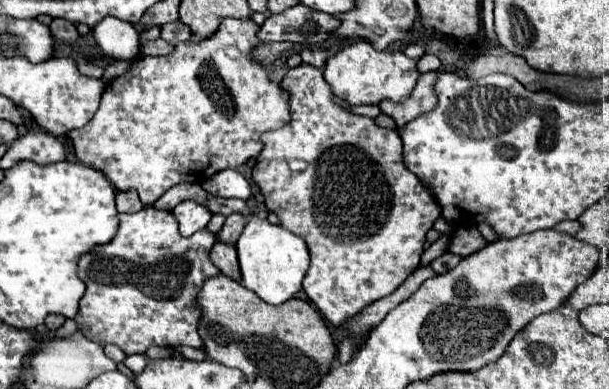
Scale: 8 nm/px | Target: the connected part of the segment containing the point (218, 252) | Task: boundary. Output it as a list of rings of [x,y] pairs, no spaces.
[[[216,242],[214,248],[210,250],[210,260],[216,264],[216,268],[236,280],[236,282],[242,282],[242,276],[240,276],[240,268],[238,268],[238,258],[236,258],[236,248],[232,244],[220,244]]]

